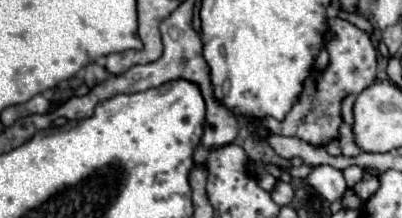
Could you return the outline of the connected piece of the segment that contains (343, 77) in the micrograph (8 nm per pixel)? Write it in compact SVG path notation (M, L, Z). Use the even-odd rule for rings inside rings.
M327 18L327 28L329 28L325 38L325 46L329 50L327 68L319 72L319 78L317 70L309 72L309 76L303 82L303 92L299 100L293 104L293 108L281 122L275 118L265 120L271 132L283 136L297 136L299 140L313 146L325 146L327 142L339 138L339 126L343 122L341 100L347 94L361 92L363 88L373 84L377 72L377 54L367 32L359 30L357 26L343 18Z

